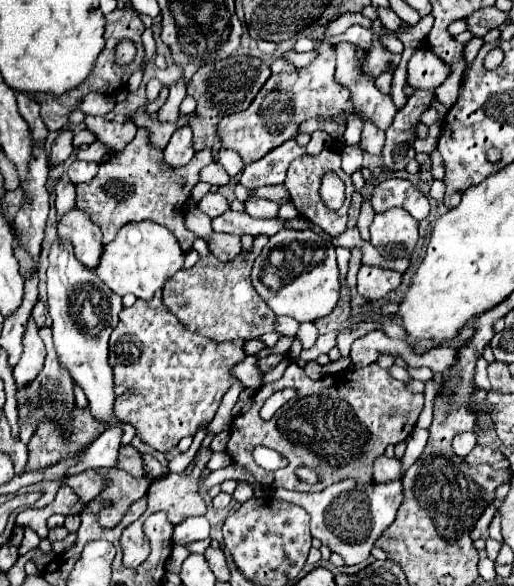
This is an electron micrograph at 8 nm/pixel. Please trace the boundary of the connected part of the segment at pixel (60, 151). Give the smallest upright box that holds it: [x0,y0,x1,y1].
[49,129,73,167]

